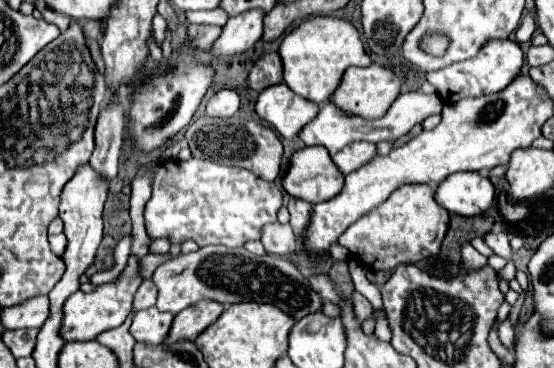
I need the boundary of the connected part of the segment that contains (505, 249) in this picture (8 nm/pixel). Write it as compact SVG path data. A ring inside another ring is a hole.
M506 231L489 232L489 234L483 236L483 240L485 240L485 244L487 244L497 256L509 260L512 252L509 236L509 233Z

